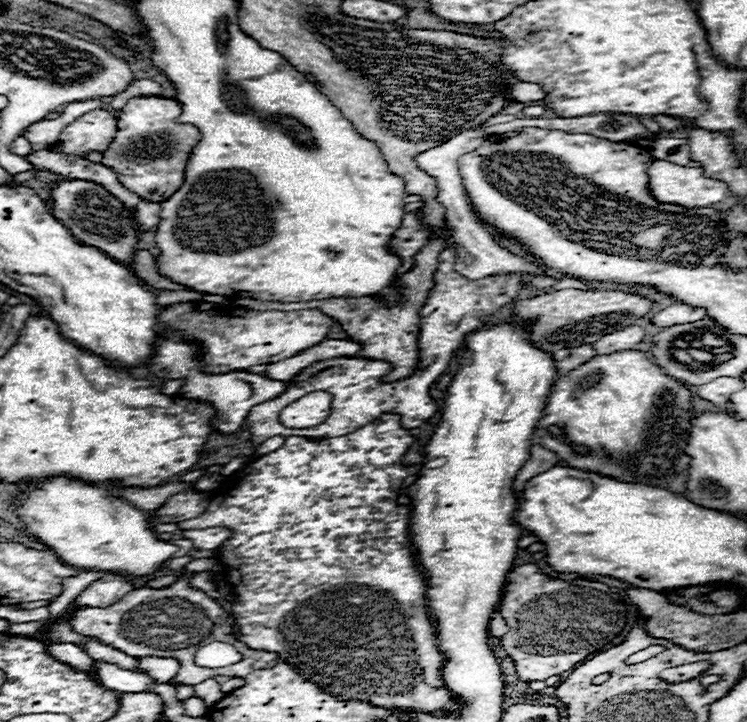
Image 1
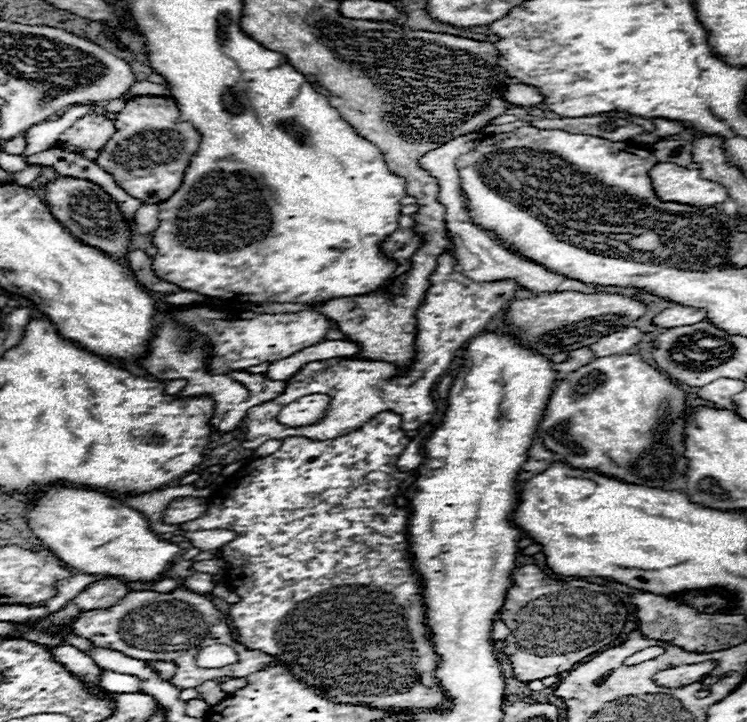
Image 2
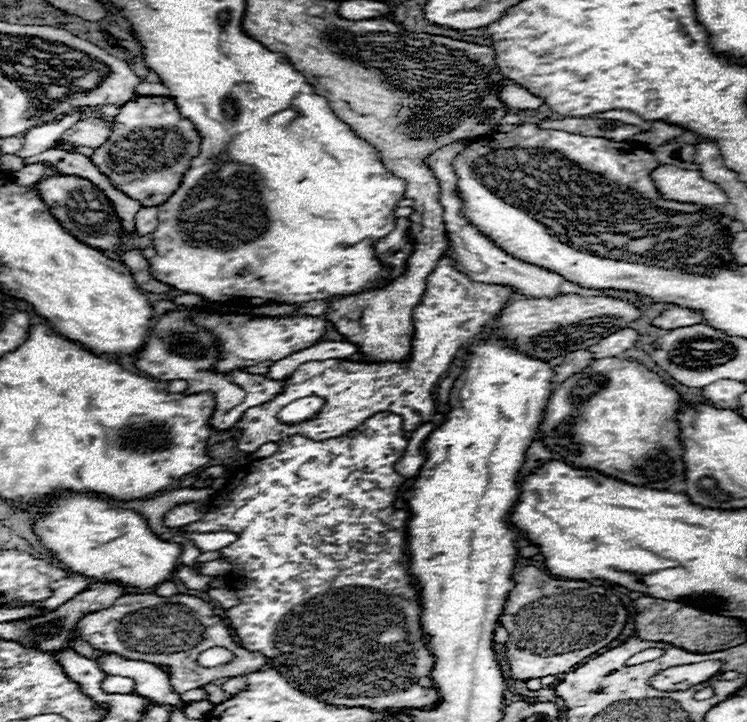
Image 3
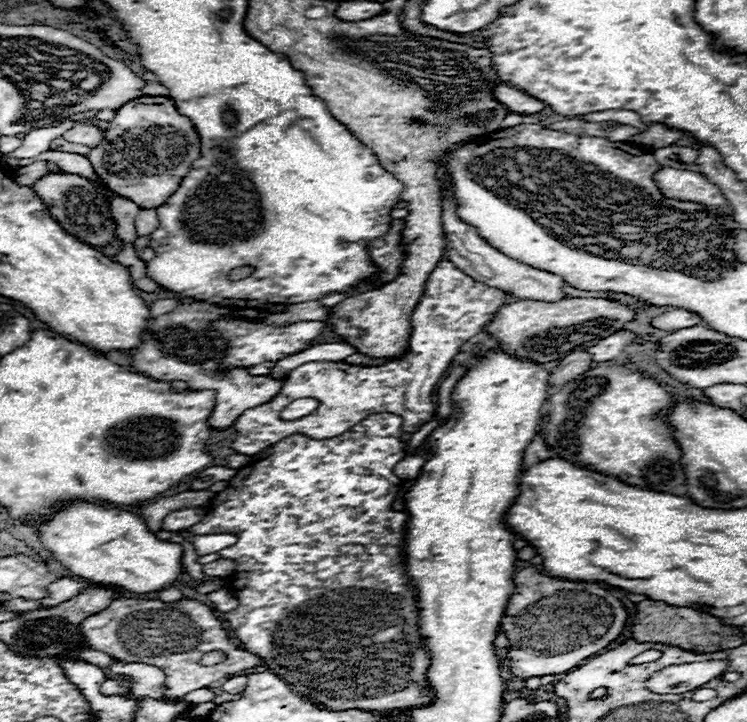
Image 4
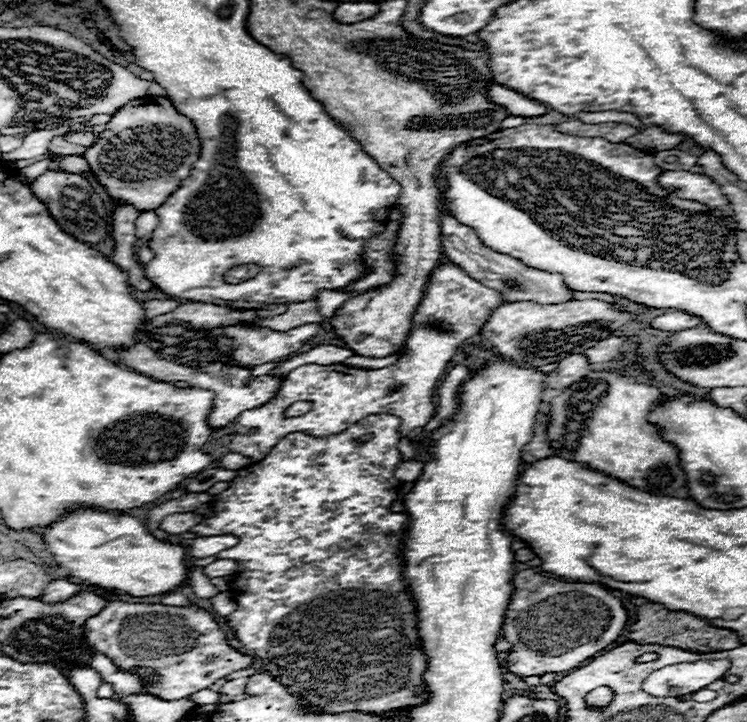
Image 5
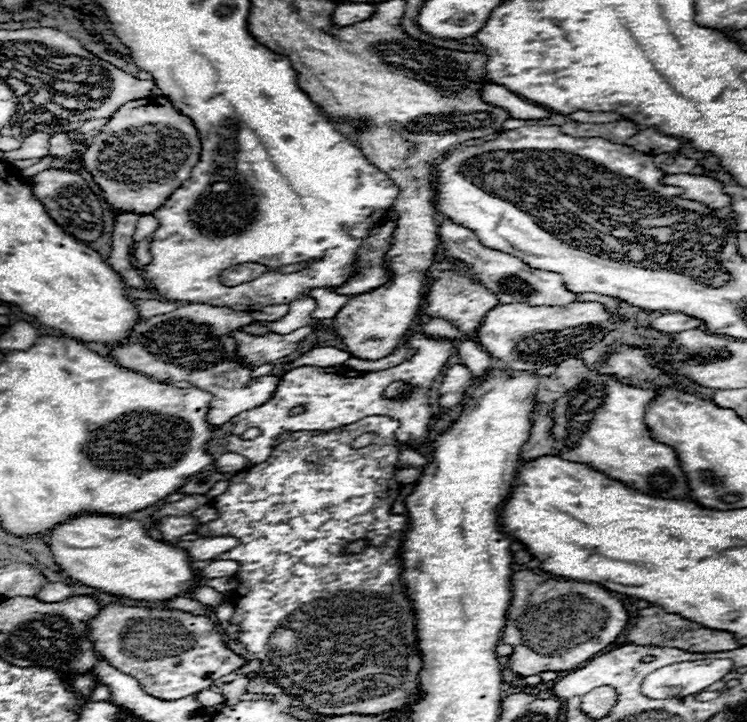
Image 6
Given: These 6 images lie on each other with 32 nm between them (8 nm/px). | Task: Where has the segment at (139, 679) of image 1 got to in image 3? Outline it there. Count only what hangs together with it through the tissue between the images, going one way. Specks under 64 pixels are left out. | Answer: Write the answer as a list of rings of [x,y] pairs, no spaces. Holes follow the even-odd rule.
[[[106,674],[101,688],[106,694],[130,694],[134,692],[134,680],[124,676]]]

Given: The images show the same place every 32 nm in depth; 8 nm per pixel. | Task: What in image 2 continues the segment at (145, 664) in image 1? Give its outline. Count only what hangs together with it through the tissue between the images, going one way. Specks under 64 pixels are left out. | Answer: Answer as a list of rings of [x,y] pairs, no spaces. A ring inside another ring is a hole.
[[[148,662],[154,670],[158,670],[160,674],[162,674],[162,678],[166,678],[166,680],[170,680],[172,676],[174,676],[174,670],[176,670],[176,666],[172,664],[172,662]]]

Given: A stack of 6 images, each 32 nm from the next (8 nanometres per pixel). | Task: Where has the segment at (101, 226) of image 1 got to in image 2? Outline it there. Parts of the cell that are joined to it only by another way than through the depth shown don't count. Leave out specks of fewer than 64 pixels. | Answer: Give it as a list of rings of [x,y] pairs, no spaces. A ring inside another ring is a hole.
[[[62,176],[56,180],[48,180],[44,184],[44,202],[50,206],[52,216],[82,244],[100,248],[104,252],[110,252],[118,258],[124,258],[128,252],[128,242],[132,236],[132,230],[126,226],[124,218],[118,212],[116,202],[96,184],[82,180],[82,178],[70,178]]]

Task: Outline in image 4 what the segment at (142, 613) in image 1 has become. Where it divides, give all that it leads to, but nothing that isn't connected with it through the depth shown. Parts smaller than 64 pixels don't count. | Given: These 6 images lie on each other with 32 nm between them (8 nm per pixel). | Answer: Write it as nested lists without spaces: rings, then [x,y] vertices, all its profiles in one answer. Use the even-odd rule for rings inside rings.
[[[114,600],[106,610],[100,614],[94,614],[92,618],[86,618],[80,626],[82,636],[88,646],[94,650],[106,652],[110,658],[130,664],[150,664],[164,672],[166,680],[166,698],[184,698],[186,694],[208,688],[212,682],[220,678],[228,678],[236,672],[254,668],[262,662],[262,658],[256,658],[254,654],[248,654],[234,644],[230,644],[230,638],[226,630],[222,628],[220,620],[214,616],[214,612],[196,602],[196,600],[182,600],[178,604],[164,604],[162,600]],[[220,650],[226,654],[224,662],[218,662],[214,666],[202,666],[200,660],[204,654]]]

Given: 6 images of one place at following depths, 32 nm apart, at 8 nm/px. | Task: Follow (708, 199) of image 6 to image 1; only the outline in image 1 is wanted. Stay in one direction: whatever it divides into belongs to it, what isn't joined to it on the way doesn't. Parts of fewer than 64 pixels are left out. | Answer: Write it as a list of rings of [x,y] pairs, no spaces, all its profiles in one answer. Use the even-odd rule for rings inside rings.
[[[656,160],[648,168],[648,178],[650,178],[650,190],[656,196],[656,200],[668,202],[668,204],[680,204],[680,206],[686,206],[686,208],[712,206],[716,202],[724,202],[730,196],[728,186],[724,186],[724,182],[704,178],[702,168],[686,168],[686,166],[678,166],[678,164],[672,164],[672,162]]]

